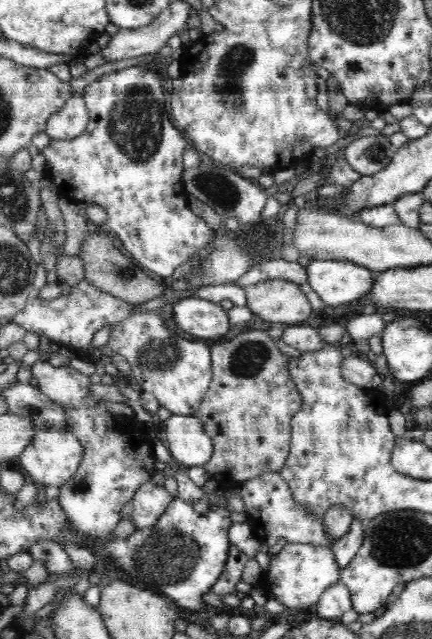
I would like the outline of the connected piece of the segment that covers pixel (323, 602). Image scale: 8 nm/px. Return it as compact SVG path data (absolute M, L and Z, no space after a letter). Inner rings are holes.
M341 581L330 585L318 599L310 614L323 618L340 618L343 613L352 609L350 590Z

